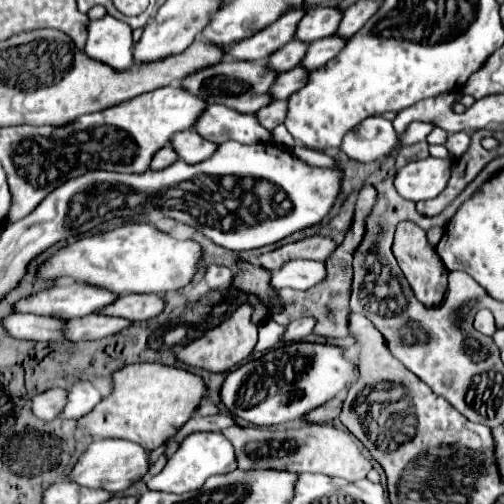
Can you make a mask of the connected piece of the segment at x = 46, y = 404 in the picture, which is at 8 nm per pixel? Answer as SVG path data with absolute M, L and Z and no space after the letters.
M51 388L51 390L33 398L31 410L35 412L37 418L55 420L61 416L61 408L65 408L65 396L67 396L67 390Z

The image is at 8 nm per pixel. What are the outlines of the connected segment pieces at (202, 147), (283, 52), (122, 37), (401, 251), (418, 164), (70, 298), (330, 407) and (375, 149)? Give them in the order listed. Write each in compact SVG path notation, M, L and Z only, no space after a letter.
M185 130L185 132L177 132L171 140L173 148L177 150L179 158L185 160L187 164L197 164L201 160L207 160L209 156L213 156L213 152L217 150L217 144L205 140L203 136L199 136L193 130Z
M293 40L291 44L283 46L269 58L269 66L275 68L277 72L287 72L297 64L301 64L301 60L305 58L305 48L309 48L309 44L301 44L301 40Z
M105 16L89 22L85 54L117 70L129 70L133 64L133 36L129 24Z
M401 222L395 231L393 254L395 254L397 262L399 262L405 278L409 280L416 298L426 306L439 306L443 302L443 298L445 298L445 292L447 292L449 270L445 268L445 264L441 264L441 258L437 256L435 248L429 246L429 240L427 240L425 232L413 222Z
M425 158L405 164L397 170L395 188L405 200L429 200L439 196L451 176L451 158Z
M61 278L57 286L19 300L15 304L15 310L71 320L71 318L95 314L107 308L109 304L113 304L113 300L117 298L119 298L117 294L105 288L97 288L93 284L75 282L75 280L67 282L67 278Z
M339 392L333 400L329 400L323 406L311 410L311 414L307 414L305 418L311 420L311 422L329 422L329 420L337 418L341 414L341 404L343 404L345 396L347 396L347 392Z
M381 116L365 118L357 128L347 132L341 142L341 152L357 162L373 162L391 154L397 146L393 124Z

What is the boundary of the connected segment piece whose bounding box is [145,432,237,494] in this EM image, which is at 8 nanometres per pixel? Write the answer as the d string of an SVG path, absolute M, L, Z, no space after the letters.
M195 432L189 438L185 438L179 446L179 450L167 460L165 468L149 478L145 484L149 490L163 490L163 492L191 492L199 490L203 482L213 474L225 474L237 468L237 460L233 454L233 444L221 434L221 432Z

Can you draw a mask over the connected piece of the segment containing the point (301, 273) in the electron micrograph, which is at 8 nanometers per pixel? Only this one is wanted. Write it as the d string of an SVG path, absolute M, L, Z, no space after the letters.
M291 260L281 270L273 272L271 284L275 290L293 288L307 290L325 280L325 264L313 260Z

